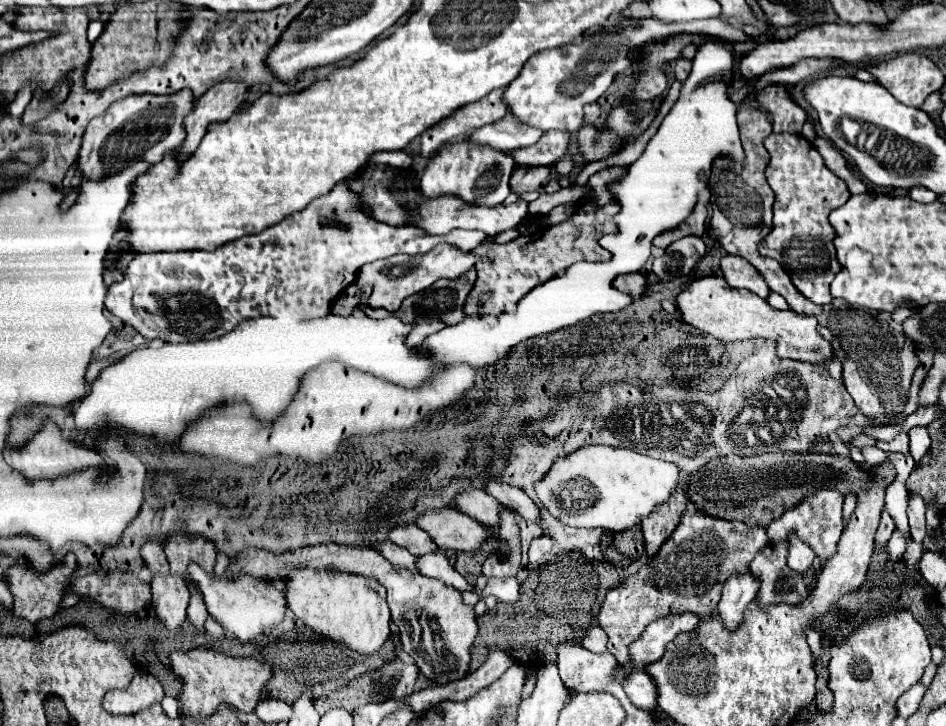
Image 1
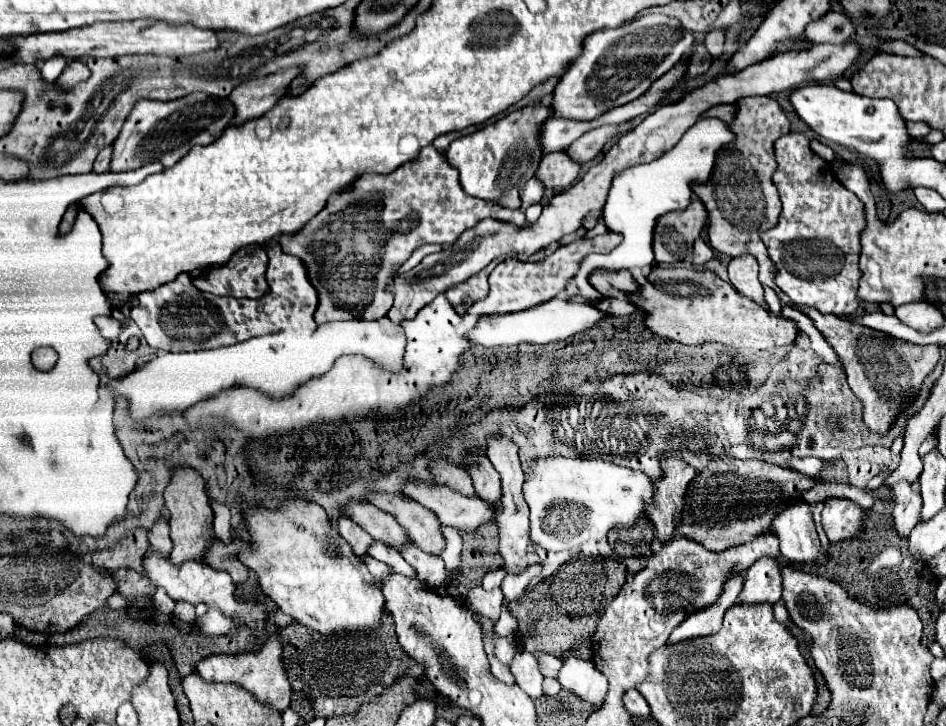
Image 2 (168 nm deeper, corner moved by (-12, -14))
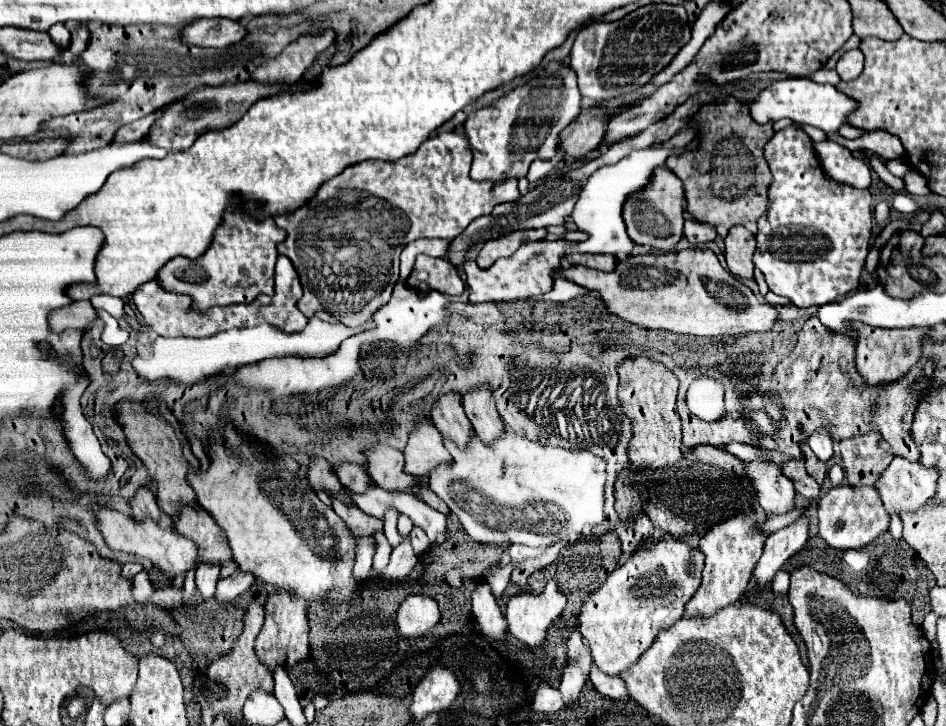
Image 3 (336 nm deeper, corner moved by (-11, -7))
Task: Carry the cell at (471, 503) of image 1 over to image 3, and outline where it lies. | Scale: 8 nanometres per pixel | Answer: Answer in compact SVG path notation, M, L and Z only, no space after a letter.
M376 446L368 454L368 474L374 480L376 486L388 490L388 492L408 492L418 494L420 488L426 488L418 476L406 474L404 468L404 456L402 452L390 448L390 446Z

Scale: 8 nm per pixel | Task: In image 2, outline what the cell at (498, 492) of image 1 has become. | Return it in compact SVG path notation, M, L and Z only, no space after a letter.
M471 453L471 457L465 457L465 465L473 479L475 493L489 503L499 503L501 481L499 481L499 475L493 469L491 461L481 453Z

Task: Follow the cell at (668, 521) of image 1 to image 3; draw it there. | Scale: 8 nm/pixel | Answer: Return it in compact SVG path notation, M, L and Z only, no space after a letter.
M628 358L620 368L620 388L618 398L624 406L624 412L632 418L632 440L628 444L630 454L630 470L632 472L656 472L668 466L674 466L678 460L684 458L682 448L682 434L680 434L680 416L676 410L676 394L678 394L678 380L676 376L666 370L660 362L640 358Z

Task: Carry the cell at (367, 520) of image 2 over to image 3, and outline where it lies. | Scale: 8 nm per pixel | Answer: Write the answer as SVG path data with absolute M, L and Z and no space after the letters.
M320 458L320 460L314 460L308 468L308 480L310 480L310 486L316 490L316 492L324 492L328 494L330 498L336 498L348 506L354 506L352 502L352 492L348 488L344 488L338 480L338 476L334 474L332 466Z

